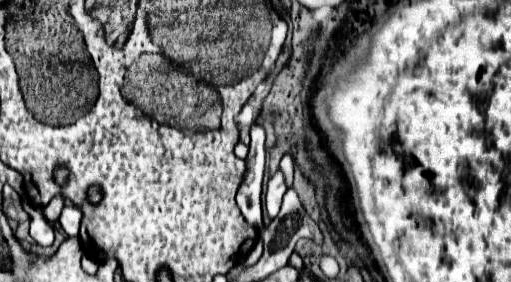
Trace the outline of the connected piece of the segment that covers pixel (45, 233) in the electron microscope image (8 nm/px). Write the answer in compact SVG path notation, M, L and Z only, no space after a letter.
M23 196L23 210L29 214L29 234L39 245L46 247L53 243L54 228L43 216L43 208L35 208L27 196Z

